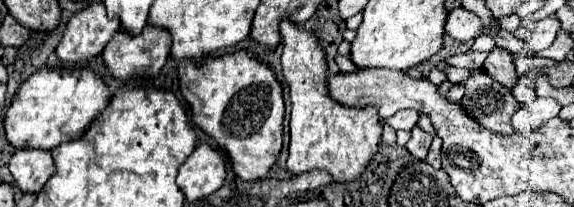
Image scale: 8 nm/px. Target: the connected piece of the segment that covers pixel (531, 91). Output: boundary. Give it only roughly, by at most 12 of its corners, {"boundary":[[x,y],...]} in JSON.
{"boundary":[[528,76],[518,78],[512,88],[520,106],[536,100],[536,86]]}

